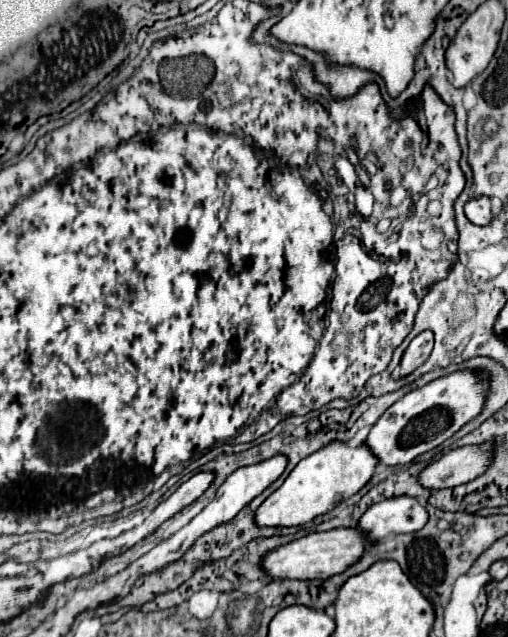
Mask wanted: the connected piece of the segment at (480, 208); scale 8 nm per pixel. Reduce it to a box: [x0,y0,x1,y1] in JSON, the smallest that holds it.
[464,196,492,226]

